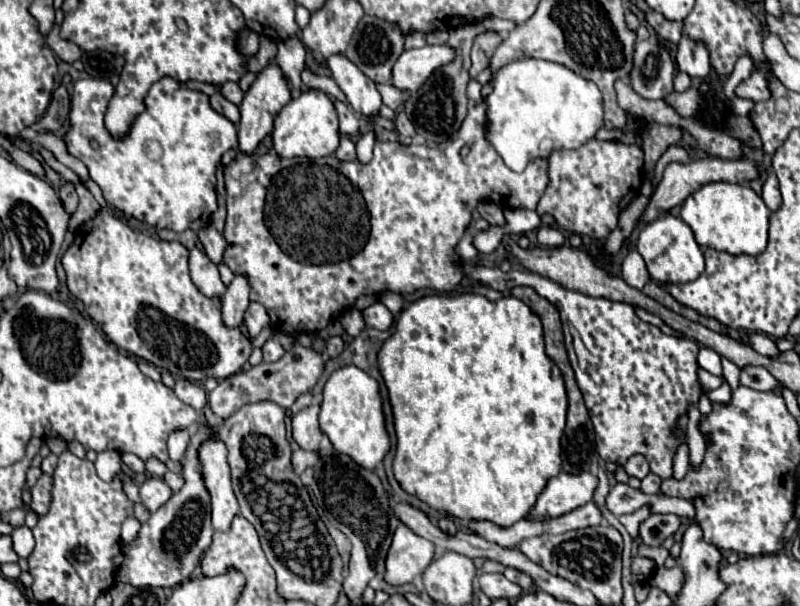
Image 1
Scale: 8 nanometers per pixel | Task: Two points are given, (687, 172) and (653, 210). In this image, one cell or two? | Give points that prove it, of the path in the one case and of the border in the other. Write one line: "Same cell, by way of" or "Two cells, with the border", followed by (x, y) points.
Same cell, by way of (669, 181)

